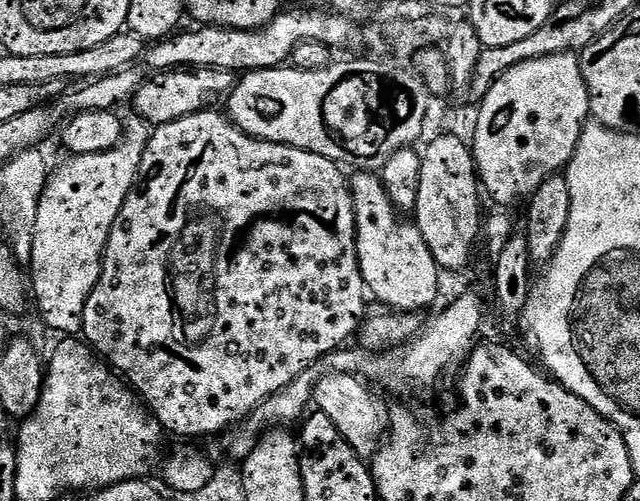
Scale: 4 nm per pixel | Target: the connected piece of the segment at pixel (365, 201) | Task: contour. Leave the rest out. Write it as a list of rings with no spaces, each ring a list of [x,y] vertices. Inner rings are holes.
[[[358,172],[349,179],[350,191],[354,197],[354,211],[358,221],[358,259],[364,284],[371,295],[383,302],[383,307],[394,312],[423,312],[438,298],[438,261],[432,256],[424,236],[420,236],[413,221],[401,222],[400,212],[392,204],[388,192],[382,186],[382,179],[374,172]]]

